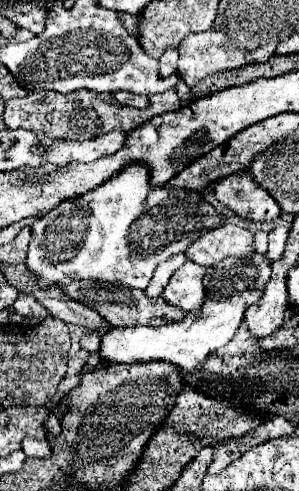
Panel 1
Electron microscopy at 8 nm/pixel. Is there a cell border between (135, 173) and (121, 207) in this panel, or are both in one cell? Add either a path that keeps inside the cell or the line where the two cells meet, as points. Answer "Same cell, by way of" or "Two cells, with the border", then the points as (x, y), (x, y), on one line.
Same cell, by way of (130, 190)

